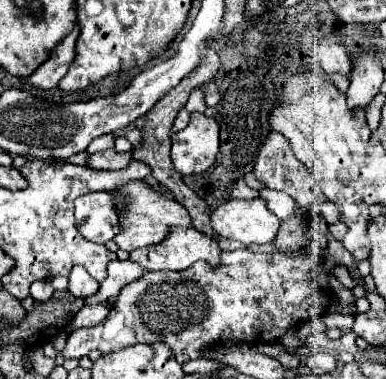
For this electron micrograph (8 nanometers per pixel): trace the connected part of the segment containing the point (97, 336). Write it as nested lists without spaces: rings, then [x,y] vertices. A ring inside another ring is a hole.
[[[272,131],[264,143],[264,147],[258,153],[254,177],[268,189],[278,189],[288,193],[298,209],[290,219],[284,219],[280,223],[280,231],[274,239],[274,245],[280,253],[250,253],[248,249],[238,251],[222,251],[220,255],[220,267],[208,267],[208,263],[194,263],[188,267],[188,271],[148,271],[134,283],[128,283],[122,287],[120,295],[116,297],[116,303],[110,311],[110,315],[100,321],[94,327],[82,327],[74,329],[68,337],[68,343],[62,351],[66,359],[70,357],[84,357],[92,349],[98,349],[100,353],[112,353],[128,345],[136,343],[166,343],[174,353],[178,363],[194,361],[200,357],[204,349],[210,349],[218,343],[234,341],[234,343],[278,343],[290,329],[296,327],[296,323],[304,323],[312,317],[320,317],[330,311],[334,303],[334,295],[328,283],[328,275],[324,273],[324,251],[304,239],[312,223],[310,209],[322,205],[326,199],[318,187],[318,183],[312,179],[312,173],[304,163],[296,161],[290,143],[284,139],[284,135]]]

